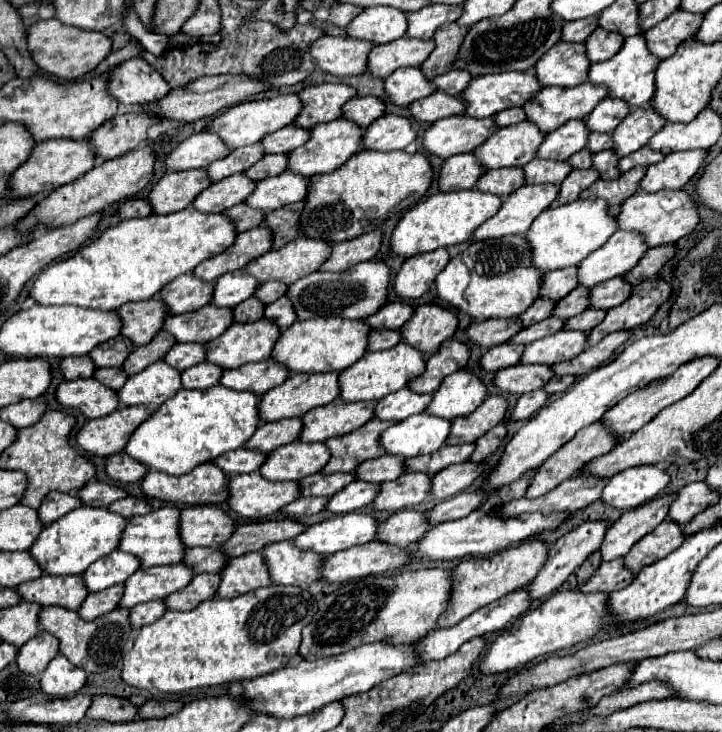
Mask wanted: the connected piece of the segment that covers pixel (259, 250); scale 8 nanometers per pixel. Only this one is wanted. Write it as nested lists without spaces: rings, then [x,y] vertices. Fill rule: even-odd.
[[[264,226],[252,228],[248,232],[238,234],[236,242],[230,248],[226,248],[226,252],[220,252],[220,254],[200,262],[192,270],[192,274],[204,282],[212,282],[226,272],[244,268],[250,260],[268,252],[270,244],[272,244],[272,238],[270,238],[268,228],[264,228]]]

